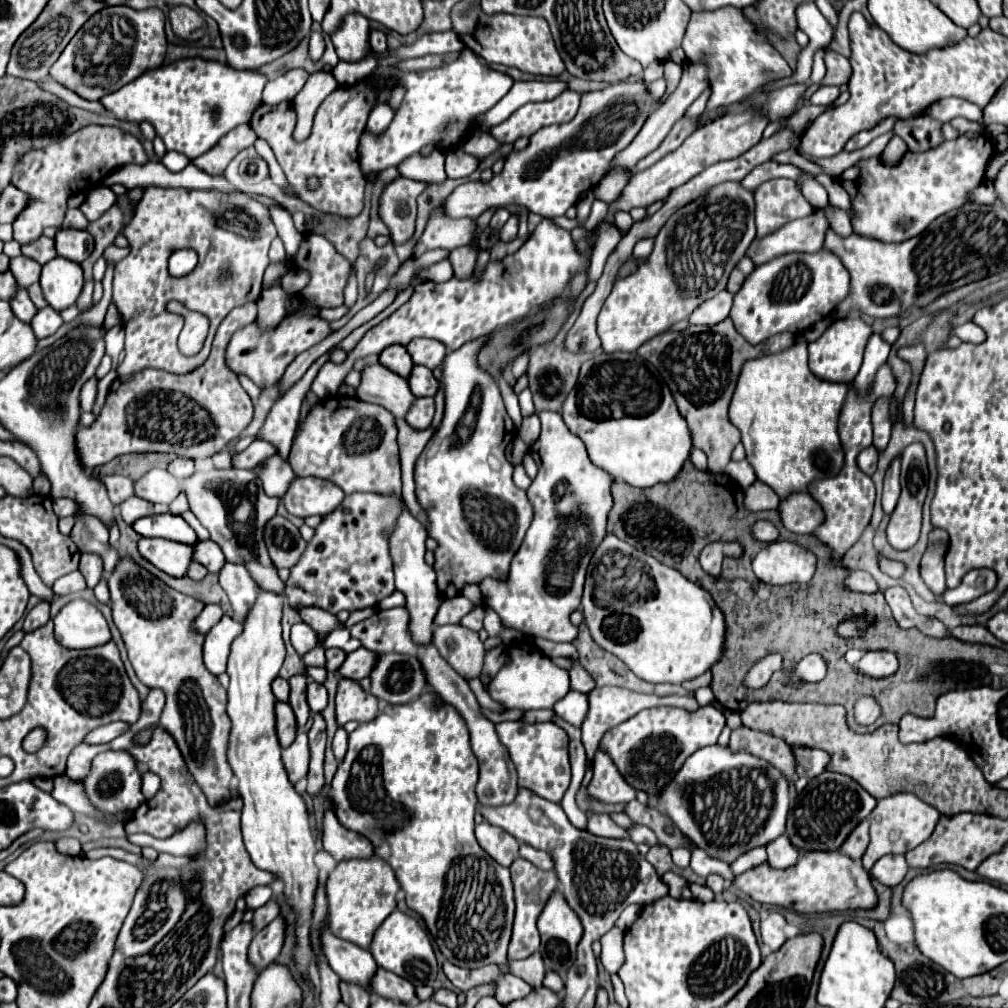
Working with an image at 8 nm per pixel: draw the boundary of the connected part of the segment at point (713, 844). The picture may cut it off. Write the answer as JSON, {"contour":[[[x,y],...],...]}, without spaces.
{"contour":[[[719,744],[705,746],[689,756],[689,762],[685,762],[685,768],[681,768],[681,772],[677,772],[677,776],[669,782],[669,788],[665,788],[665,792],[661,792],[657,798],[649,798],[649,804],[663,810],[697,848],[725,864],[733,864],[741,854],[757,846],[767,846],[785,832],[789,780],[781,770],[749,752],[733,752],[729,746]]]}

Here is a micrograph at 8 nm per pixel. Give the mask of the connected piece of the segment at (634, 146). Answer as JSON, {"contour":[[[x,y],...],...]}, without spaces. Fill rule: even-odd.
{"contour":[[[683,64],[683,76],[681,76],[681,82],[679,86],[667,96],[667,100],[663,104],[659,104],[655,108],[655,112],[649,116],[649,120],[645,122],[645,126],[641,128],[641,132],[635,136],[635,140],[629,144],[629,148],[621,150],[609,164],[609,172],[611,170],[627,170],[627,172],[635,172],[635,164],[645,158],[647,154],[653,152],[653,148],[657,148],[665,136],[669,134],[669,130],[673,128],[673,124],[685,114],[685,110],[691,106],[691,102],[709,86],[709,80],[705,76],[705,66],[693,66],[693,64]]]}

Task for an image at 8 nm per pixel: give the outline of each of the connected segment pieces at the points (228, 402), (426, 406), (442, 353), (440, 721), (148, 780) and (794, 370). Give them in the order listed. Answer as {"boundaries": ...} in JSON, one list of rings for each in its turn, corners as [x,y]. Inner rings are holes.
{"boundaries":[[[[245,304],[231,310],[217,328],[207,362],[191,374],[177,376],[145,368],[111,384],[99,418],[89,428],[79,428],[75,448],[83,468],[103,466],[115,456],[133,452],[173,452],[183,458],[209,458],[235,440],[253,418],[249,394],[237,376],[225,368],[225,344],[229,336],[257,318],[257,306]]],[[[417,398],[417,400],[411,404],[405,420],[407,420],[407,424],[409,424],[411,428],[415,428],[415,430],[425,430],[425,428],[429,428],[429,424],[431,424],[431,420],[433,420],[433,412],[435,412],[435,402],[433,402],[433,398]]],[[[431,338],[411,340],[407,344],[407,352],[413,358],[413,364],[421,364],[421,366],[427,366],[431,370],[435,370],[437,366],[441,366],[441,362],[447,356],[445,344],[441,344],[437,340],[431,340]]],[[[423,694],[423,696],[419,696],[415,702],[409,702],[409,704],[403,704],[403,706],[391,706],[391,704],[387,704],[387,706],[377,714],[377,718],[373,718],[371,722],[359,724],[359,726],[357,726],[357,730],[349,734],[349,748],[347,748],[347,754],[345,754],[343,762],[339,764],[339,768],[337,768],[335,776],[333,776],[333,782],[331,782],[329,798],[333,800],[333,812],[335,812],[335,816],[337,816],[337,820],[339,820],[339,824],[341,824],[341,826],[345,826],[347,830],[353,830],[353,832],[357,832],[357,834],[365,836],[367,840],[371,840],[371,844],[373,844],[373,854],[375,854],[377,858],[385,860],[385,862],[393,868],[393,872],[395,872],[395,876],[397,876],[397,880],[399,880],[401,888],[405,890],[405,902],[407,902],[407,906],[409,906],[413,912],[417,912],[417,914],[425,920],[427,930],[429,930],[429,932],[431,932],[431,936],[435,938],[435,942],[437,942],[437,946],[439,946],[441,954],[443,954],[451,964],[455,964],[455,966],[459,966],[459,968],[481,968],[481,966],[485,966],[485,964],[507,964],[507,966],[509,966],[509,972],[511,972],[513,976],[519,976],[519,978],[521,978],[521,980],[525,980],[529,986],[537,988],[537,986],[541,986],[541,982],[543,982],[543,978],[545,978],[545,966],[543,966],[541,954],[533,954],[533,956],[529,956],[529,958],[525,958],[525,960],[515,960],[515,962],[509,962],[509,960],[507,960],[507,946],[509,946],[509,942],[511,940],[512,926],[515,916],[514,890],[513,884],[511,884],[511,876],[509,876],[509,868],[501,868],[493,858],[489,858],[489,856],[483,852],[483,848],[479,848],[479,844],[477,844],[477,840],[475,840],[475,834],[473,834],[473,828],[475,828],[475,824],[473,824],[473,816],[475,816],[475,806],[477,806],[477,796],[475,796],[475,784],[477,784],[477,758],[473,756],[473,750],[471,750],[471,744],[469,744],[469,730],[467,730],[467,724],[465,724],[465,720],[461,718],[461,714],[459,714],[451,704],[443,704],[443,706],[439,706],[439,708],[435,708],[435,700],[437,700],[437,696],[435,696],[435,694]],[[477,946],[481,946],[481,948],[485,948],[485,950],[489,950],[489,948],[491,948],[491,950],[497,950],[495,946],[499,946],[499,950],[497,950],[497,952],[475,952],[475,950],[477,950]]],[[[143,772],[141,774],[141,792],[145,796],[145,800],[151,800],[155,794],[157,794],[157,788],[159,788],[159,780],[157,776],[153,776],[151,772]]],[[[799,342],[777,354],[765,354],[751,358],[741,368],[731,406],[729,420],[741,432],[741,444],[745,446],[747,462],[753,466],[757,480],[769,484],[777,496],[789,496],[789,492],[807,490],[807,484],[815,478],[837,476],[843,466],[843,448],[837,434],[837,416],[847,396],[847,384],[827,382],[817,378],[807,366],[807,344]]]]}

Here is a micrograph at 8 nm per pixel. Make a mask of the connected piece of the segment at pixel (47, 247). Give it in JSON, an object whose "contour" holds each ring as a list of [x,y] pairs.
{"contour":[[[45,236],[33,240],[31,244],[21,246],[21,254],[27,256],[27,258],[33,258],[39,264],[45,264],[45,262],[49,262],[49,260],[53,260],[57,256],[53,240],[51,238],[45,238]]]}

